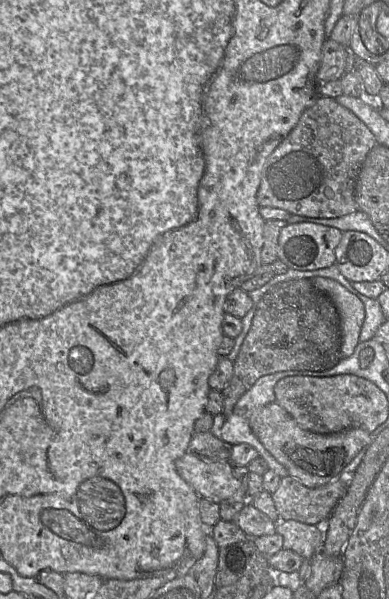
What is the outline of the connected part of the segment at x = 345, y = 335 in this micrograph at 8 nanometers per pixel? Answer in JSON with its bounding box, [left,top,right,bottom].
[311,276,365,358]

